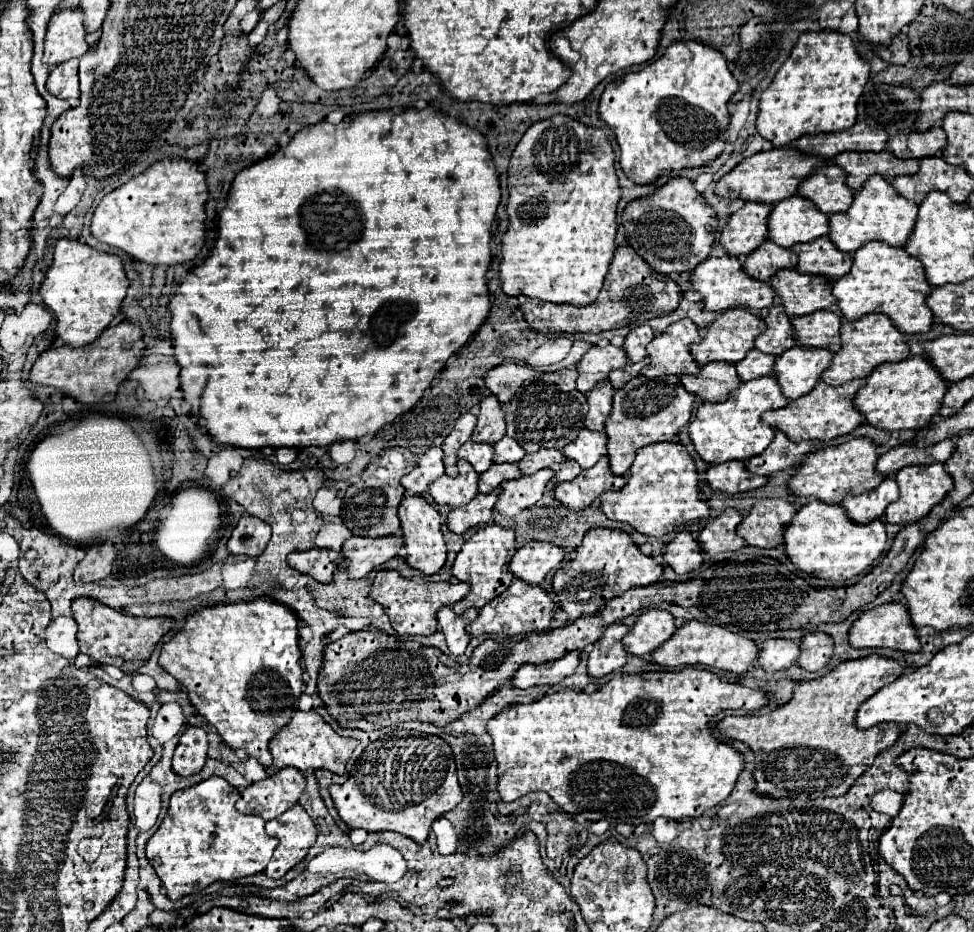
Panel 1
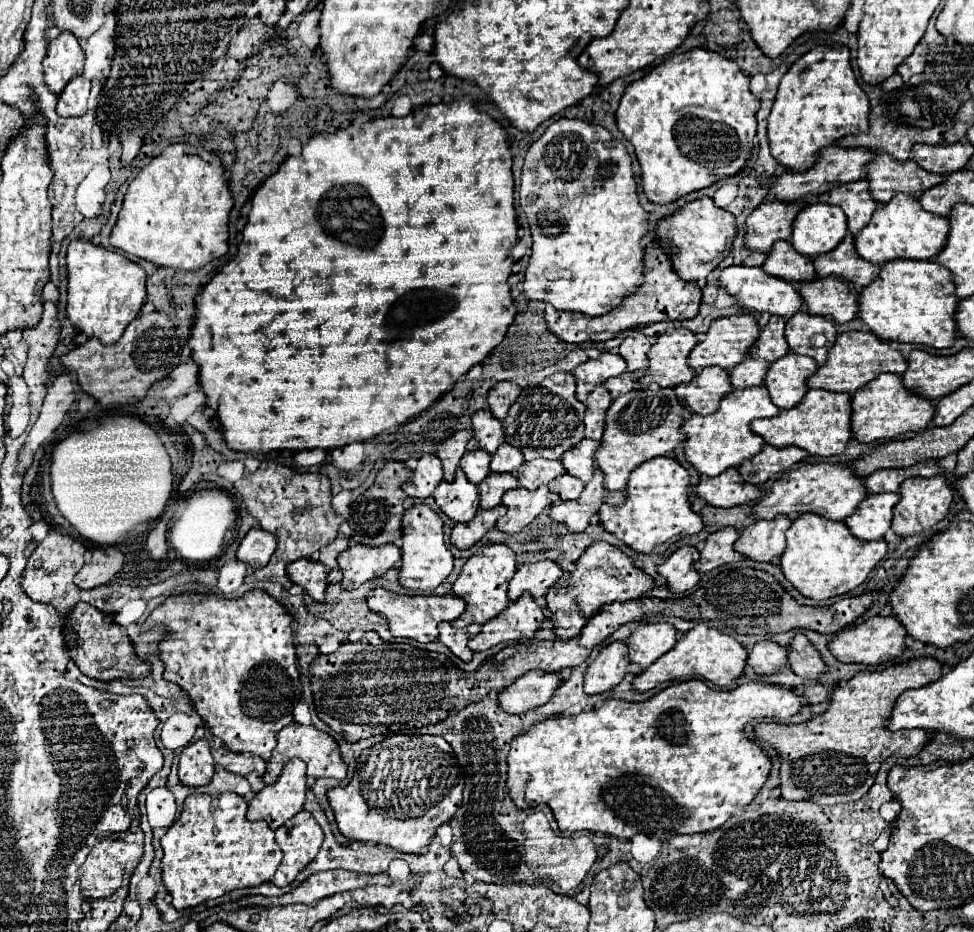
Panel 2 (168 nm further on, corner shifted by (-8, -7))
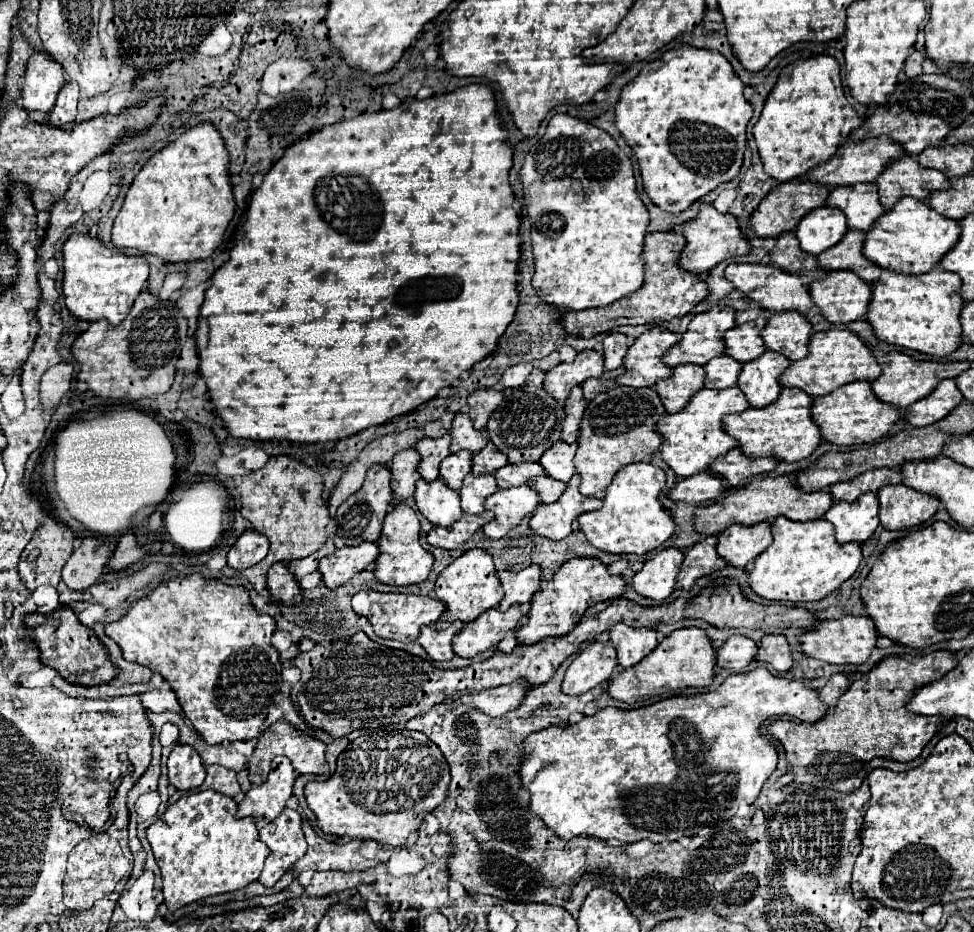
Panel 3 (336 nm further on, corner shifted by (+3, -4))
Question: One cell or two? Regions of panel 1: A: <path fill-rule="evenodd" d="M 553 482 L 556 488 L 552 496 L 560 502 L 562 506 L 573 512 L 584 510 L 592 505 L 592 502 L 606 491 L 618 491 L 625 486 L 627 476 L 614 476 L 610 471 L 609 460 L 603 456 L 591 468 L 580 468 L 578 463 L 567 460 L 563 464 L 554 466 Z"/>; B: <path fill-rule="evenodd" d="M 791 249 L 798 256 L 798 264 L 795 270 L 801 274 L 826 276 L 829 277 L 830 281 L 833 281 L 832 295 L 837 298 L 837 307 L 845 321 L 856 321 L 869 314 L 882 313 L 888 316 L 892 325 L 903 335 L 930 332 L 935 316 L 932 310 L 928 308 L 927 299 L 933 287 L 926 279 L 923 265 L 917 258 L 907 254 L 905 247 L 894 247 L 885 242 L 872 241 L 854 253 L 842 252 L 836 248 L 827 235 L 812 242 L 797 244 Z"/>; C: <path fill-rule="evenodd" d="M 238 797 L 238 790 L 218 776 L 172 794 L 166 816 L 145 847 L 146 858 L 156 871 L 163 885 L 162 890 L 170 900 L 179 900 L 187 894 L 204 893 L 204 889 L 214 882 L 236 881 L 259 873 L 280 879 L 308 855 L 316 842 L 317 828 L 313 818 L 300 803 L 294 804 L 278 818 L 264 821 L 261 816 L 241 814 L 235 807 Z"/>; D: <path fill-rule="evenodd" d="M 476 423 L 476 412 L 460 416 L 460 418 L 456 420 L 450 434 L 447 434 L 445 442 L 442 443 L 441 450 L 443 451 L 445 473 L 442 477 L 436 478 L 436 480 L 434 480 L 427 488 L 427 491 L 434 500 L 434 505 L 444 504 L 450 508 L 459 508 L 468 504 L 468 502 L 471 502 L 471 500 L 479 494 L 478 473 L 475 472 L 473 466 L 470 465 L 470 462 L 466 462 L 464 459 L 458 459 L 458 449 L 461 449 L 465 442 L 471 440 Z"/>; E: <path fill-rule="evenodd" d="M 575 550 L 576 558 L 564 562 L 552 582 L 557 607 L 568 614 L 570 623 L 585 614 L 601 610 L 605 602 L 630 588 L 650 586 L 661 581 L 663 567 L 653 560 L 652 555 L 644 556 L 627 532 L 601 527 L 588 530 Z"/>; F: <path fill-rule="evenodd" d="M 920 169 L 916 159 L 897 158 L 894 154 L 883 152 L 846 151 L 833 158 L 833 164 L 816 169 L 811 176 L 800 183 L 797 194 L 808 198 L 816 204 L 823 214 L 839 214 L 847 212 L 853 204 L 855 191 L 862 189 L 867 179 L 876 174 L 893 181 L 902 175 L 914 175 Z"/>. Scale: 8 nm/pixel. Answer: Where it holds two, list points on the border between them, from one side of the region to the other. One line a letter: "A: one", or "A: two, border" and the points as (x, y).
A: two, border (582, 468), (576, 477), (557, 485)
B: two, border (853, 253), (849, 271), (833, 281)
C: two, border (266, 821), (264, 825), (265, 831), (272, 835), (278, 843), (263, 872)
D: two, border (459, 459), (456, 462), (457, 473), (454, 476), (447, 475), (445, 472)
E: one
F: two, border (833, 163), (846, 175), (845, 183), (854, 191)

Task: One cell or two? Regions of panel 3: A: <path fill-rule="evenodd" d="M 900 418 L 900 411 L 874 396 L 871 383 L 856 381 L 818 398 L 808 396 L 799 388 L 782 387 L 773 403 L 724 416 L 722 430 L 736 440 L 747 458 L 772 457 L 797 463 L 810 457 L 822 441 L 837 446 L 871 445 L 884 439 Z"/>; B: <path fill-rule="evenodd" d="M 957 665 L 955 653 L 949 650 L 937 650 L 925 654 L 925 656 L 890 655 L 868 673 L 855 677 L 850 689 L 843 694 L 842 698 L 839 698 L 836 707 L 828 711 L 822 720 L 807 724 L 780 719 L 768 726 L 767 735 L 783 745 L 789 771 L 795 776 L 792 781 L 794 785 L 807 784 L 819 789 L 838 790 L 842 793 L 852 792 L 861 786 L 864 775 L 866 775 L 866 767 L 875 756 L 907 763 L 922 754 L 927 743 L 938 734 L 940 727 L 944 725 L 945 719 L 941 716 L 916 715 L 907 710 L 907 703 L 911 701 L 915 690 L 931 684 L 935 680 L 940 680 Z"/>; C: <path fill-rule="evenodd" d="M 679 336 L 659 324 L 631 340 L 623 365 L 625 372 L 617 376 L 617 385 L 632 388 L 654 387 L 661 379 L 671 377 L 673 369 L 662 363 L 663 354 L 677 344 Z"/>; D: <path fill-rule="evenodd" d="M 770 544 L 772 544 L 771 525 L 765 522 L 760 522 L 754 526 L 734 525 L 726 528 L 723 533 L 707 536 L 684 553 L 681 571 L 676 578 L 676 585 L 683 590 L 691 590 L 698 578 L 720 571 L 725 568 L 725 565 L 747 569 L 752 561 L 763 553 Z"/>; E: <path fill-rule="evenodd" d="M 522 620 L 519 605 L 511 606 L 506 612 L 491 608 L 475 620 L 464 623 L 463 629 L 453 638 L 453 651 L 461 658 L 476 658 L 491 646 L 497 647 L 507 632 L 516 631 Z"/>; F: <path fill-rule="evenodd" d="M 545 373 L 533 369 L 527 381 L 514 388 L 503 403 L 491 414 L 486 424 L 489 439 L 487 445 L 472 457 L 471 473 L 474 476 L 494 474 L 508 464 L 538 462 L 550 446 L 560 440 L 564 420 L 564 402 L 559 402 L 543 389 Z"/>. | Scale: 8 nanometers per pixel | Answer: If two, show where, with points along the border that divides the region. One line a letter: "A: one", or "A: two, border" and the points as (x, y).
A: two, border (814, 398), (810, 403), (809, 412), (810, 417), (818, 427), (822, 440)
B: one
C: one
D: two, border (717, 535), (715, 551), (726, 564)
E: one
F: two, border (489, 439), (506, 457), (508, 462)

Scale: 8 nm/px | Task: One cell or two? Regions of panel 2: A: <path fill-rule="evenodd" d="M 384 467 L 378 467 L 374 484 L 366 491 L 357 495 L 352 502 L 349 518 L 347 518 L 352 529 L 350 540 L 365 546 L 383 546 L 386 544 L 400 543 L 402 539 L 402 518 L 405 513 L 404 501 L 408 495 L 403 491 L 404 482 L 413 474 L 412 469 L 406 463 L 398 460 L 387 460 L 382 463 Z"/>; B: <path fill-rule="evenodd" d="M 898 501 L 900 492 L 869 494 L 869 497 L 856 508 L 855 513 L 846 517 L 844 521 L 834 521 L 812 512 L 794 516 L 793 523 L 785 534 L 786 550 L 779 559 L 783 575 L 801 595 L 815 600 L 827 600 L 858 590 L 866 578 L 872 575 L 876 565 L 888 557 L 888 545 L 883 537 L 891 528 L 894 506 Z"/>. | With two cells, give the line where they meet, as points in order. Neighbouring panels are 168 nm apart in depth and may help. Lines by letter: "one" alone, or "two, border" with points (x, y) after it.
A: one
B: two, border (844, 521), (847, 528), (858, 538), (866, 541), (882, 538)

